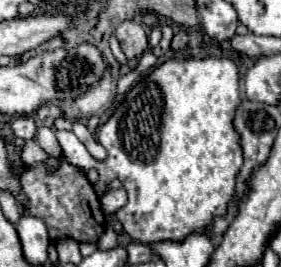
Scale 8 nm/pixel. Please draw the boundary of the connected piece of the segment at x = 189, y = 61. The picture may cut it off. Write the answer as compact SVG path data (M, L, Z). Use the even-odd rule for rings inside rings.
M171 58L161 66L155 66L125 100L117 106L111 118L101 126L97 142L107 150L105 160L95 160L84 144L69 130L59 130L57 140L63 154L71 154L71 164L87 172L95 168L99 174L93 184L98 196L102 196L112 180L121 180L129 194L127 206L115 212L115 220L125 226L125 232L143 244L183 238L183 234L205 232L203 226L215 216L227 212L227 202L235 192L235 174L243 164L241 136L233 126L235 112L241 104L239 98L239 70L229 58Z

